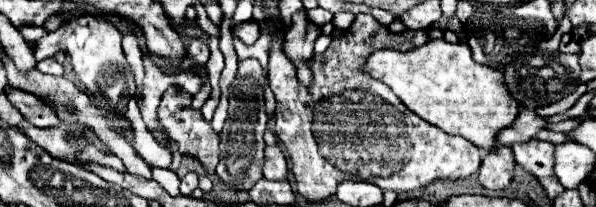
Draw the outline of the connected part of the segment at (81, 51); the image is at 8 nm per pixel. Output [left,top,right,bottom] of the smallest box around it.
[33,16,125,96]

